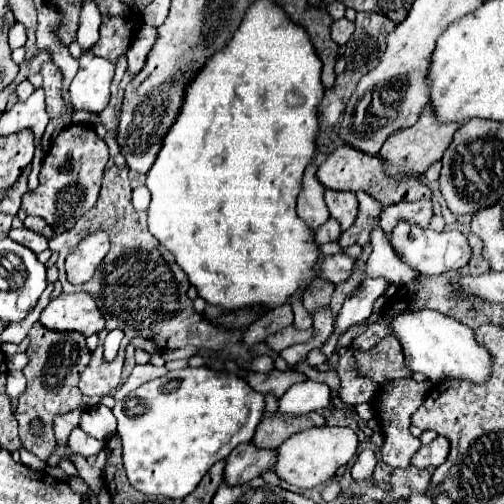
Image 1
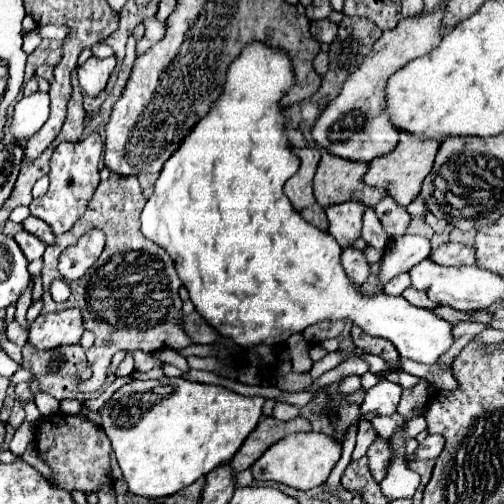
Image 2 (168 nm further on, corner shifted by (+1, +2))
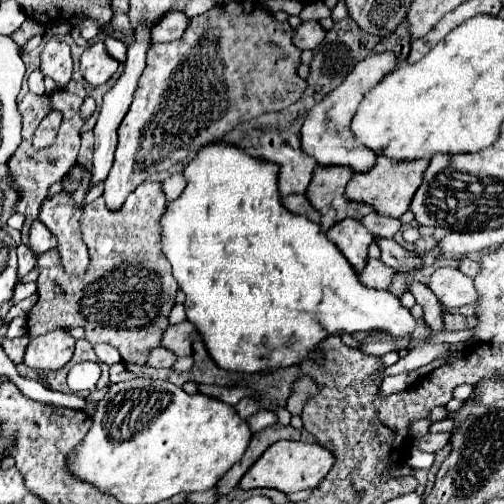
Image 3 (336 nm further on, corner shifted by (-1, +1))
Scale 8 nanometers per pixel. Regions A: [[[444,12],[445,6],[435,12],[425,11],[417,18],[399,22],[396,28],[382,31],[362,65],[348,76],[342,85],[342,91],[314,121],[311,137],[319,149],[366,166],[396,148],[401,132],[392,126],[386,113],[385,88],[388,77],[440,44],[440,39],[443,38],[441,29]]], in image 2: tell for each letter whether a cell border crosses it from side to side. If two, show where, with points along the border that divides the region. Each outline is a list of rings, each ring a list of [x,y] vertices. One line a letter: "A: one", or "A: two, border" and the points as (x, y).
A: one

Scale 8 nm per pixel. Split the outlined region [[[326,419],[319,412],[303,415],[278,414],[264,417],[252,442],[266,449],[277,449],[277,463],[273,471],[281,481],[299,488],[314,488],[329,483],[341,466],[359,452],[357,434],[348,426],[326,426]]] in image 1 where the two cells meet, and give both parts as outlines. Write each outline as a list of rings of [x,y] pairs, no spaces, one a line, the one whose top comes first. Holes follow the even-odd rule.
[[[319,412],[303,415],[278,414],[273,417],[264,417],[253,436],[252,442],[257,446],[276,450],[291,436],[311,427],[325,425],[326,419]]]
[[[348,426],[311,427],[291,436],[277,448],[277,463],[273,471],[281,481],[299,488],[314,488],[329,483],[341,466],[359,452],[357,434]]]

